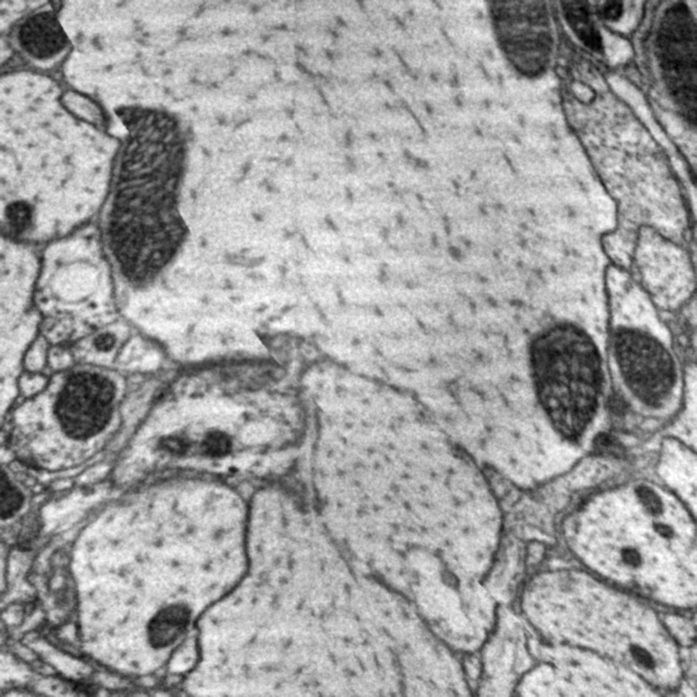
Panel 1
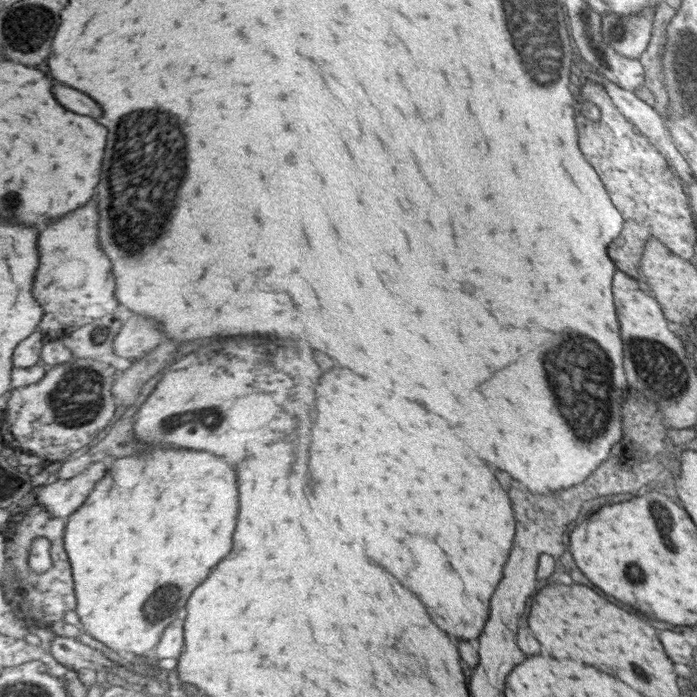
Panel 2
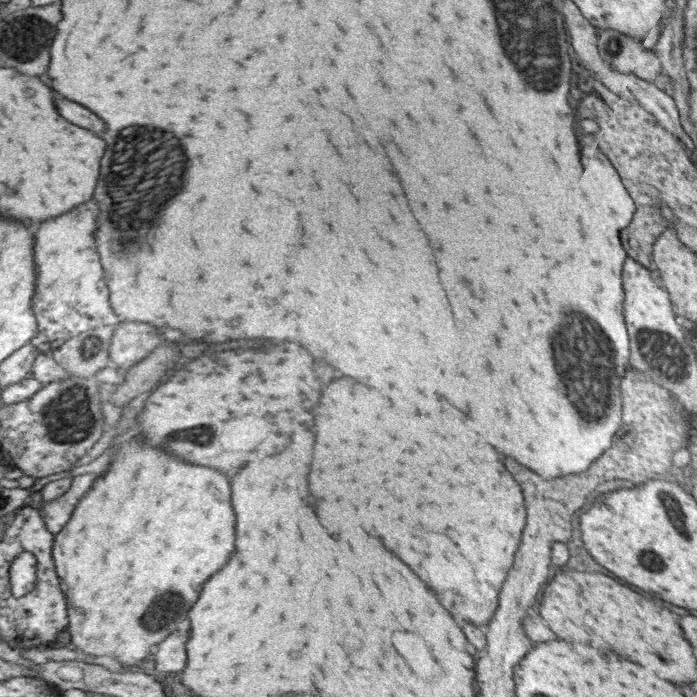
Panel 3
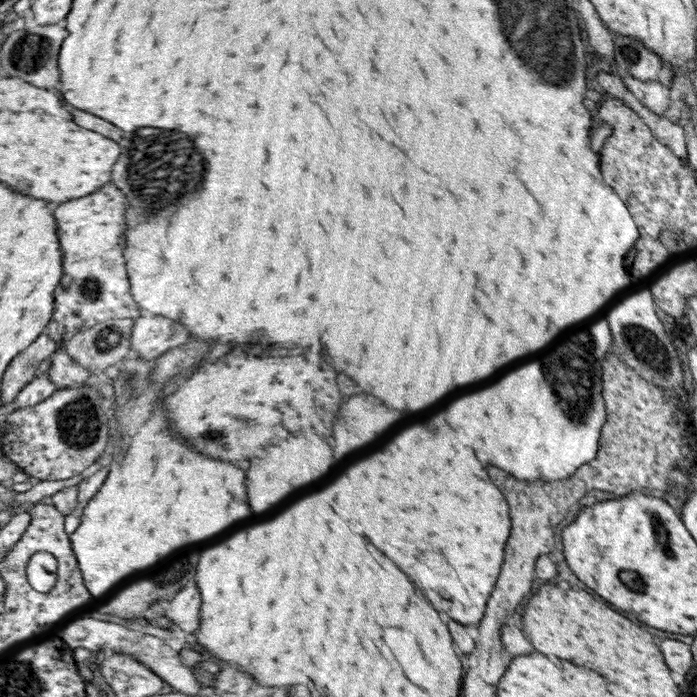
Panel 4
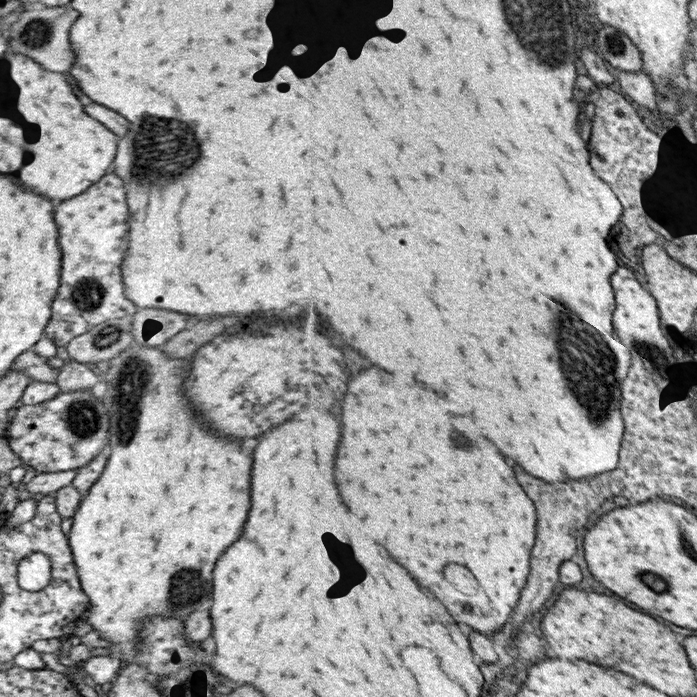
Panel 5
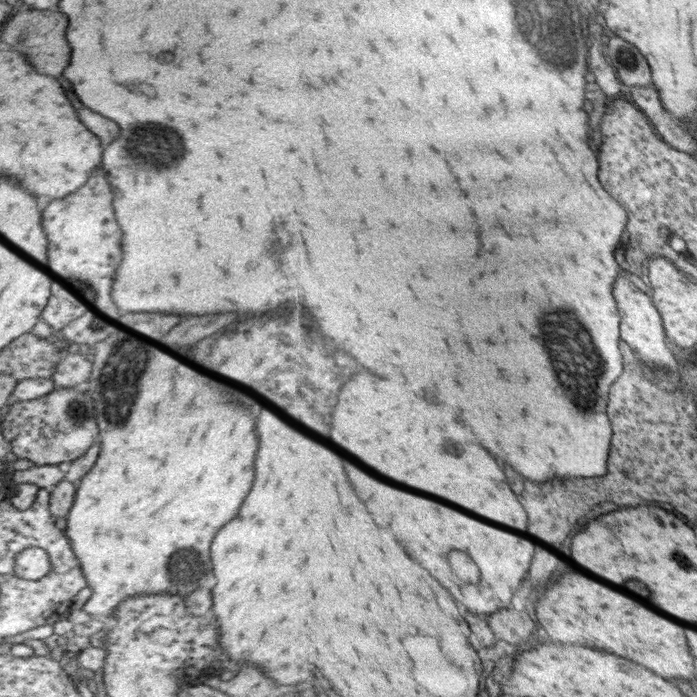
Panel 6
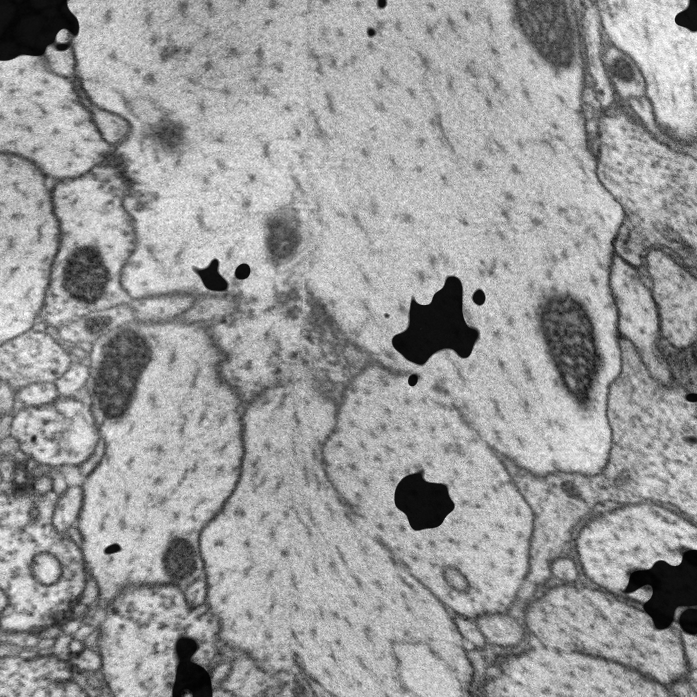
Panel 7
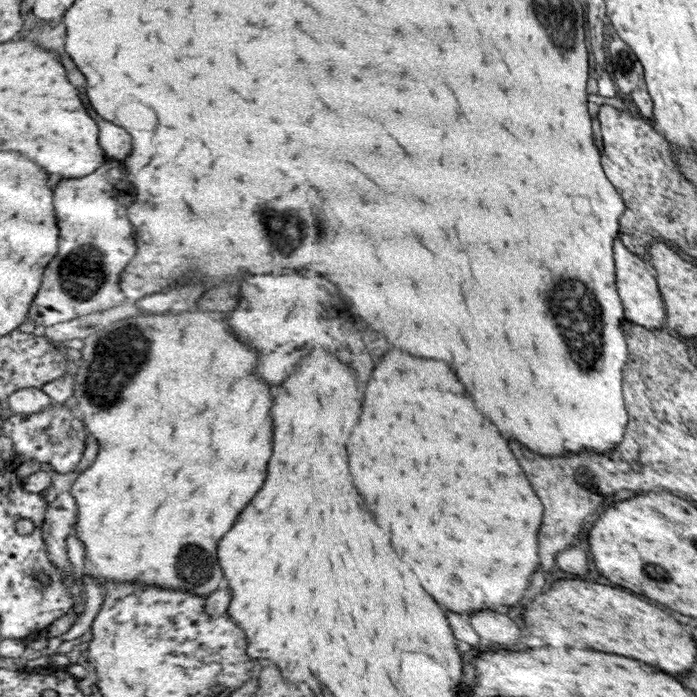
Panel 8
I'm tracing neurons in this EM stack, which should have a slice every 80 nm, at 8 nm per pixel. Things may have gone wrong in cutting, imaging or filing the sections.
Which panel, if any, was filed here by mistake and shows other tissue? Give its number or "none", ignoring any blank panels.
none

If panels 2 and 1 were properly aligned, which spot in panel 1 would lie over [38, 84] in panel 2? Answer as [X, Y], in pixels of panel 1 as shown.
[51, 92]

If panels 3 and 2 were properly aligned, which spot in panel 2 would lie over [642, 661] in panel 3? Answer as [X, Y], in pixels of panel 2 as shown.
[623, 677]

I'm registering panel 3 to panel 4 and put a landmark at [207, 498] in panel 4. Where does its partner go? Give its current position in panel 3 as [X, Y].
[191, 497]

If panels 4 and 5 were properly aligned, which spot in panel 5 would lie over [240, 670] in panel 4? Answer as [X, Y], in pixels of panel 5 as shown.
[244, 694]

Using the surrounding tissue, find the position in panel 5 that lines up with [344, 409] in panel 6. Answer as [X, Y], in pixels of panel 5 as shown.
[360, 400]

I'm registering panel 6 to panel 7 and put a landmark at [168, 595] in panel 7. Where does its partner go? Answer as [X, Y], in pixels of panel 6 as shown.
[173, 595]

